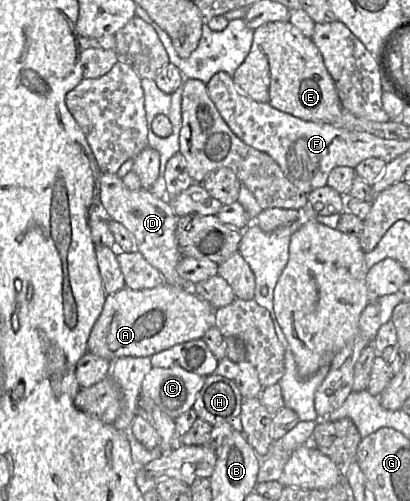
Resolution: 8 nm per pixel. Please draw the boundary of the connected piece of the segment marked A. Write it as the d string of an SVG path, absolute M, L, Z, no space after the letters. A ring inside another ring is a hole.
M163 283L150 289L132 290L124 287L107 295L103 309L87 340L87 351L94 355L114 360L121 357L151 357L174 345L202 339L206 331L215 326L216 309L199 298L189 286L174 286Z

